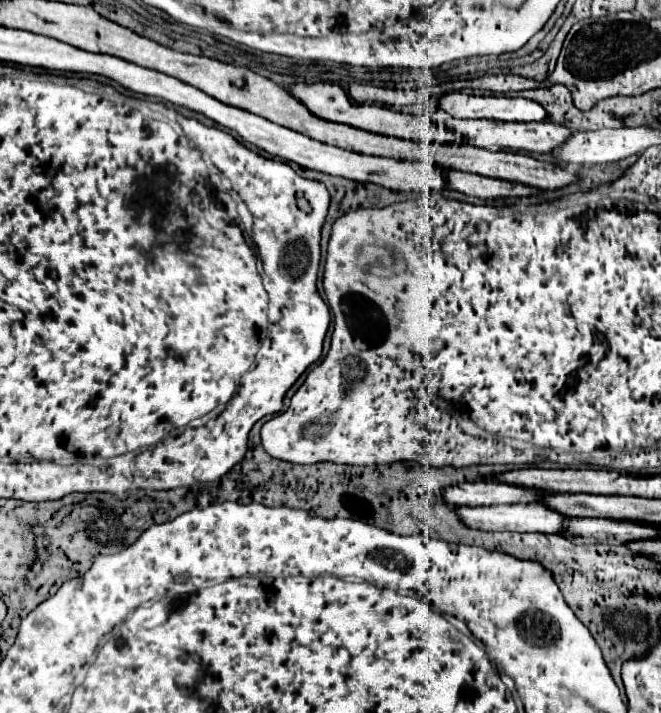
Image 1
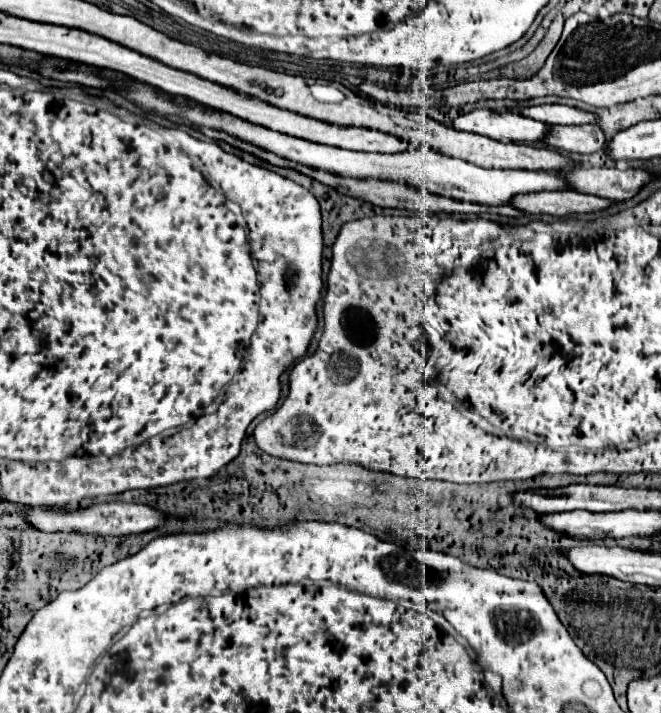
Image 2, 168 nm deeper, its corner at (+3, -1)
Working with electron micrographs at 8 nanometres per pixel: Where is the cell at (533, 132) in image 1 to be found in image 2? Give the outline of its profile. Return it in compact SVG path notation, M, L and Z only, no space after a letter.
M555 126L553 136L547 136L545 142L553 148L577 154L593 154L603 148L605 134L599 126Z

